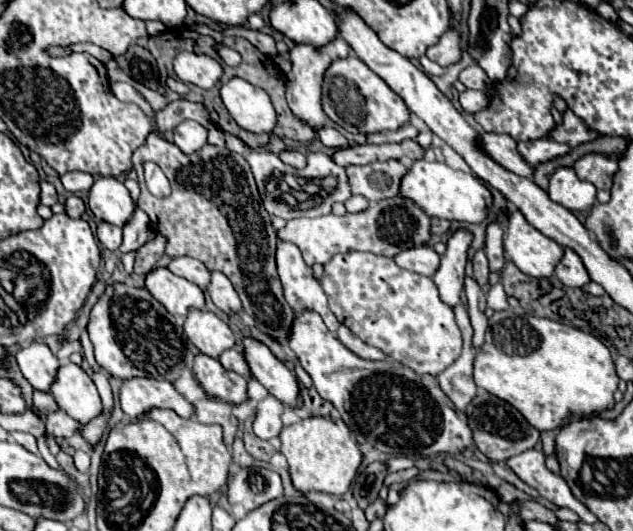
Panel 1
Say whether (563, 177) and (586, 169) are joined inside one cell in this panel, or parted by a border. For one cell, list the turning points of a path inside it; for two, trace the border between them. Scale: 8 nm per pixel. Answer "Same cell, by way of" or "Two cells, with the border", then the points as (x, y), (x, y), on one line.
Two cells, with the border (572, 166), (579, 179), (589, 181), (589, 183), (596, 187), (597, 203)

